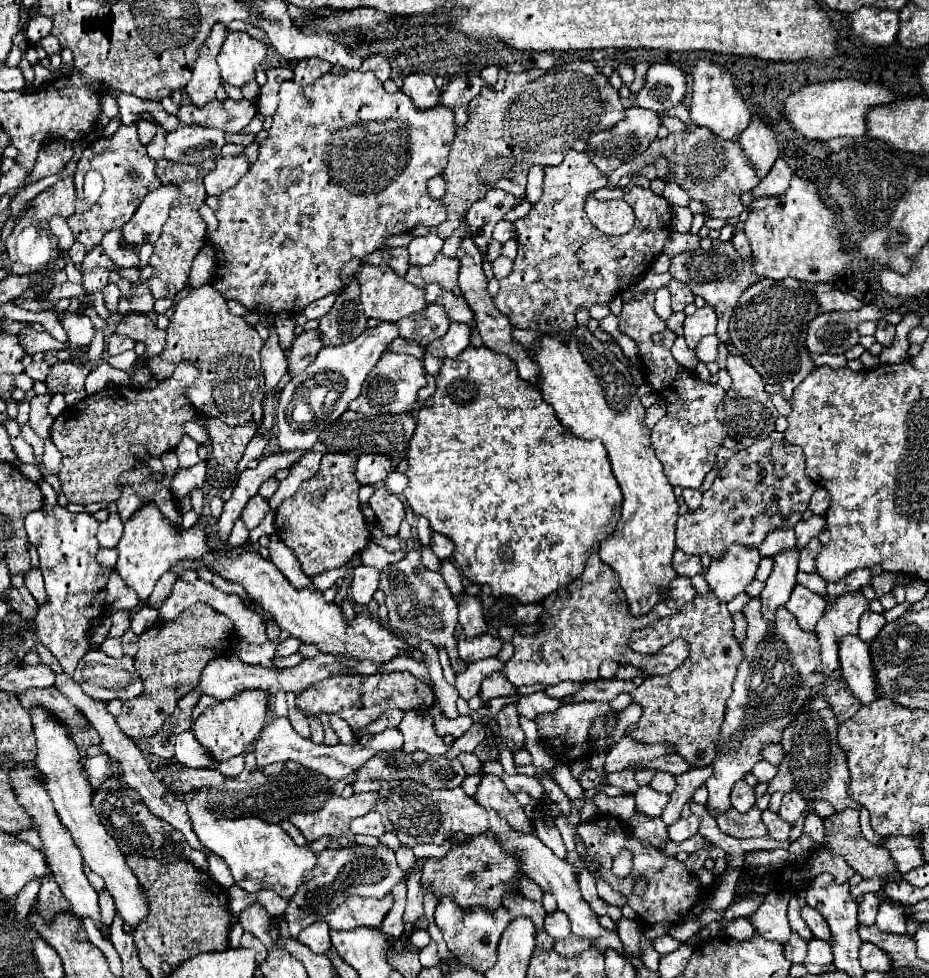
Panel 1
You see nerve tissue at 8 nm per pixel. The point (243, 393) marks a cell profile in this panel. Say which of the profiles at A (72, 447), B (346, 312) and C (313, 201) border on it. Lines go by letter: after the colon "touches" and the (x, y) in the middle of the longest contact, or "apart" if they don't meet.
A: touches (191, 385)
B: apart
C: touches (217, 290)

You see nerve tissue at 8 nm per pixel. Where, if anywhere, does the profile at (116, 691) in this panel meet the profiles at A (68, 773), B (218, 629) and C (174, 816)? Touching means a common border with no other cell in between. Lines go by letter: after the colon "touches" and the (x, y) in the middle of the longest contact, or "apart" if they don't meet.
A: apart
B: touches (141, 680)
C: touches (84, 692)

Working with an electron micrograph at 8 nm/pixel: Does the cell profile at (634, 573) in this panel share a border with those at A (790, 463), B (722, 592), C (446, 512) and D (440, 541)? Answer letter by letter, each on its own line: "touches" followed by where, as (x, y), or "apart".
A: touches (675, 533)
B: apart
C: touches (603, 448)
D: apart

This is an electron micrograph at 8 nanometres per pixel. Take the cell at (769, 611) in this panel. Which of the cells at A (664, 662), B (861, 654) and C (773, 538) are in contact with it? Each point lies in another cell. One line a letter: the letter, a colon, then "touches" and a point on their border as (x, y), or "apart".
A: apart
B: apart
C: touches (784, 550)

